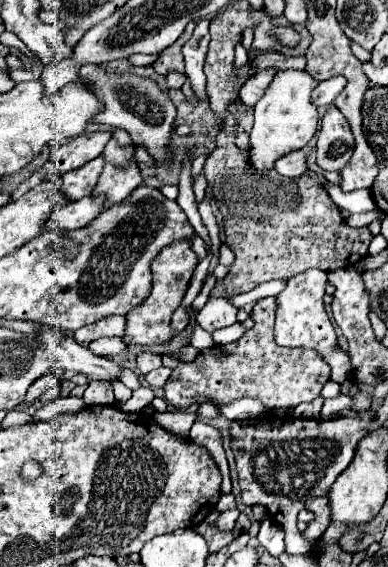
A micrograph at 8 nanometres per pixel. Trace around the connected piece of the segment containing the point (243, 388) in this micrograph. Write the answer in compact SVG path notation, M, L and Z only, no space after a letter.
M276 296L258 300L250 318L254 320L254 326L236 342L200 350L192 362L178 362L170 380L164 384L168 404L176 410L186 410L196 402L196 396L210 396L220 406L248 396L258 398L268 410L274 410L294 408L320 396L322 386L330 380L330 366L326 366L326 362L322 362L322 358L310 348L292 349L274 342Z

